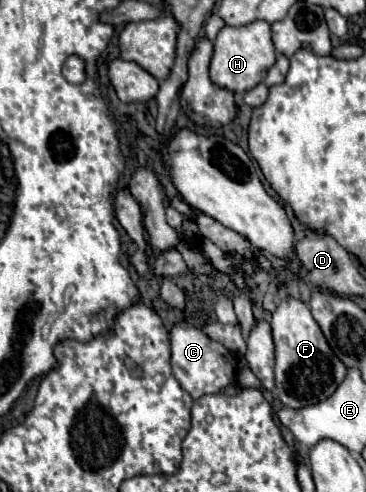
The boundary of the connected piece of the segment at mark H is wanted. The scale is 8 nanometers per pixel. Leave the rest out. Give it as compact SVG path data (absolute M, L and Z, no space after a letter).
M252 21L242 27L222 27L214 41L214 55L210 61L210 79L222 89L234 93L246 93L264 81L268 69L276 61L276 49L270 39L268 21Z

